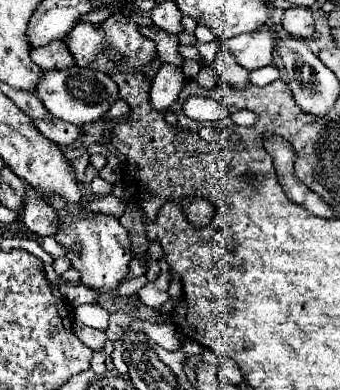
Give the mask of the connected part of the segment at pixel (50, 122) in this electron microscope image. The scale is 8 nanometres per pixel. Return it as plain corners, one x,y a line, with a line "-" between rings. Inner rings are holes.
55,117
37,119
33,123
47,139
51,139
57,145
71,145
83,135
81,127
77,127
73,123
67,123
67,121
61,121
61,119
55,119

